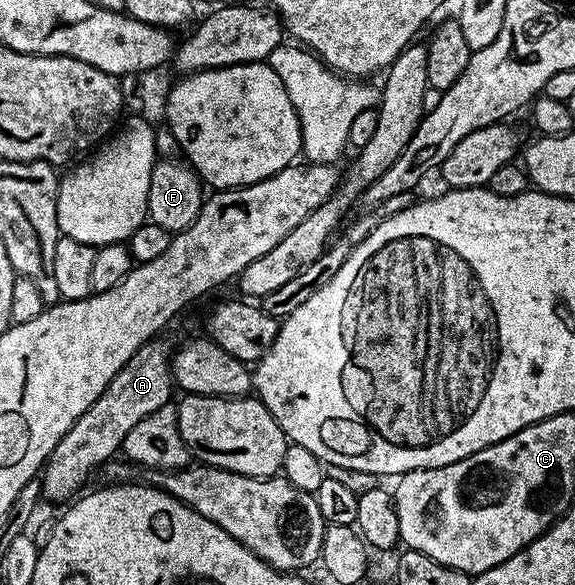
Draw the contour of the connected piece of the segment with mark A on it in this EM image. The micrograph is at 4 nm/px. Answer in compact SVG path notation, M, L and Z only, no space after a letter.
M153 338L132 355L130 362L126 362L122 370L118 370L118 374L109 382L102 395L89 406L86 414L82 414L82 418L78 418L74 426L70 426L70 430L62 434L58 446L54 446L45 460L39 477L43 499L71 501L81 491L79 488L87 482L88 475L96 467L97 471L109 463L123 449L124 439L130 430L142 418L153 414L173 399L172 392L174 393L174 381L170 348L160 338Z

